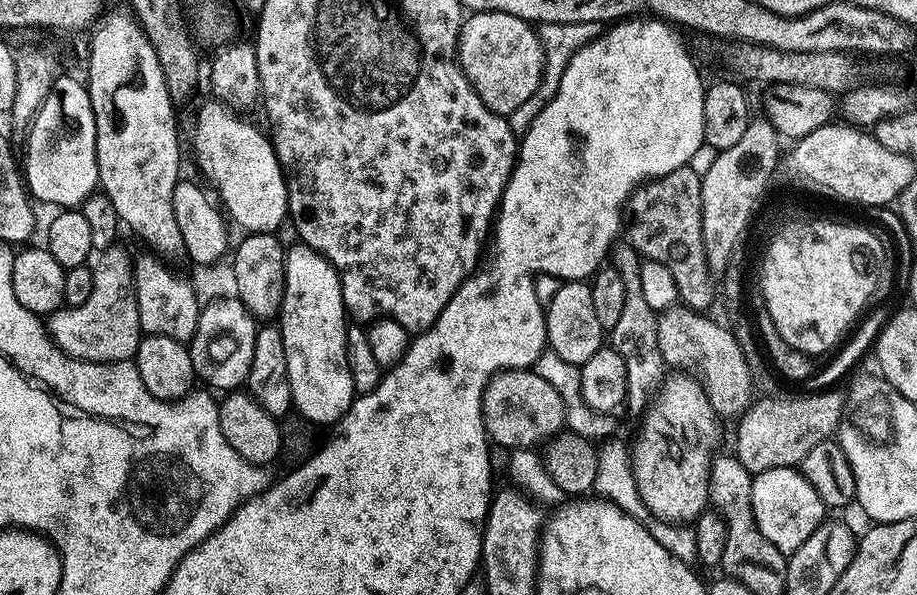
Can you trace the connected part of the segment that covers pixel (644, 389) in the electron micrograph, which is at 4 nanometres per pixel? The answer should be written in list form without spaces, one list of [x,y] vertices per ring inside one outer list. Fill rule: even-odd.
[[[627,242],[617,243],[614,248],[616,260],[614,266],[618,274],[622,274],[622,282],[626,282],[626,303],[622,305],[622,315],[618,323],[610,329],[610,344],[617,352],[621,352],[627,360],[628,370],[628,394],[627,401],[631,404],[643,402],[648,391],[655,389],[661,383],[662,375],[665,373],[666,365],[664,356],[658,346],[658,330],[656,321],[658,314],[646,302],[646,294],[642,292],[642,278],[640,277],[641,257],[635,248]]]

